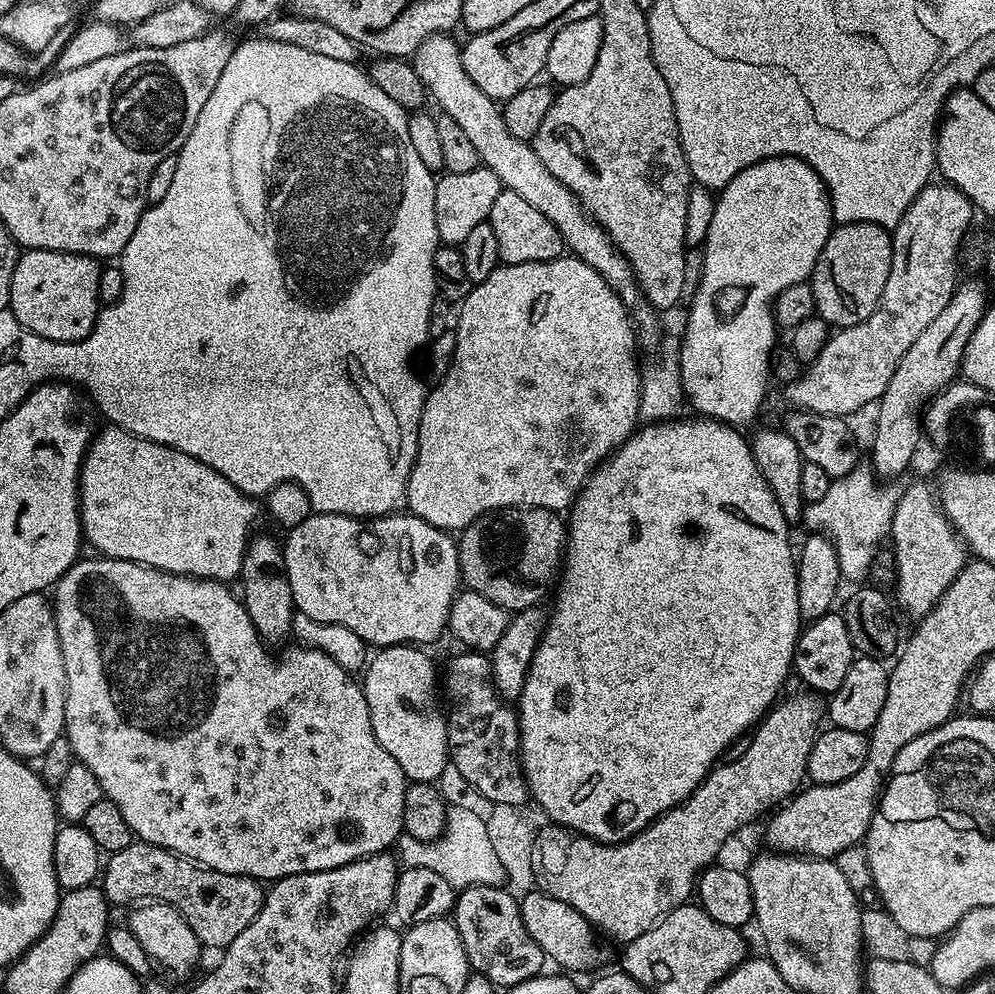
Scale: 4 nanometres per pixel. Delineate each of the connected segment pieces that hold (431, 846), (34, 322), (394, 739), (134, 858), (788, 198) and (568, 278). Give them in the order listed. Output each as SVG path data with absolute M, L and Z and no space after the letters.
M449 807L448 827L443 836L436 840L419 840L407 834L401 835L398 841L398 860L404 868L422 866L426 870L434 870L434 874L442 874L446 882L457 890L482 886L500 886L505 883L502 864L494 852L490 842L491 833L488 832L488 821L479 816L475 807Z
M37 248L21 251L18 266L14 266L14 278L10 286L10 311L22 327L47 340L71 344L84 340L92 333L92 327L96 324L96 317L102 307L98 294L101 267L101 261L94 256Z
M411 643L381 647L377 656L367 661L362 687L370 710L370 726L374 726L374 738L378 738L382 750L402 766L409 781L431 784L439 779L450 757L448 722L436 701L438 668L424 651Z
M134 842L126 846L126 850L118 850L107 857L102 868L102 887L104 897L112 906L152 901L176 908L184 915L201 945L217 950L227 948L250 922L254 922L264 905L265 893L261 881L253 880L251 876L222 874L177 856L175 852L143 842Z
M775 156L766 158L760 162L754 162L754 166L746 166L724 188L719 189L716 205L712 208L712 217L708 220L708 229L704 232L704 261L700 264L700 281L696 284L696 293L692 296L692 305L688 308L688 321L684 324L684 341L680 344L678 355L681 366L681 382L684 394L689 405L697 408L699 415L704 418L719 420L733 426L748 424L760 412L764 404L764 395L768 392L768 380L770 384L770 365L774 359L776 344L776 314L774 305L778 294L786 290L786 286L803 284L811 277L814 266L818 262L818 254L822 254L822 246L826 246L826 238L830 238L834 227L832 218L832 200L828 197L828 188L823 178L817 174L811 166L797 156Z
M565 254L559 256L557 260L547 260L546 262L526 262L525 264L505 264L501 263L500 267L494 270L494 274L490 274L490 278L486 278L480 284L473 284L470 294L459 305L458 315L454 320L454 331L456 334L456 353L452 359L452 365L446 375L439 377L436 389L429 391L424 398L424 409L422 410L422 418L418 426L418 450L416 451L416 461L412 467L412 473L408 479L408 499L406 501L407 511L413 516L424 519L430 526L443 528L449 534L456 534L463 530L466 526L470 526L479 516L486 516L490 512L498 512L506 508L544 508L548 512L563 513L565 510L571 509L576 496L580 493L580 489L584 487L588 477L596 471L598 464L603 464L629 436L632 435L638 424L640 415L640 371L638 360L636 362L636 334L637 329L634 327L633 317L630 315L630 309L623 304L618 294L606 284L602 278L602 274L592 269L590 265L579 259L579 257Z

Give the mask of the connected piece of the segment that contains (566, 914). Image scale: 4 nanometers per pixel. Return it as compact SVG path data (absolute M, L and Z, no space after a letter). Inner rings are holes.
M539 890L529 892L519 901L520 917L530 938L534 938L534 942L538 942L538 946L551 963L553 960L554 963L561 964L564 967L561 969L572 974L592 971L595 973L605 967L603 964L608 960L609 941L602 938L601 933L585 916L578 914L570 906L566 906L566 902L558 902L558 898L547 896ZM595 968L600 969L595 970Z

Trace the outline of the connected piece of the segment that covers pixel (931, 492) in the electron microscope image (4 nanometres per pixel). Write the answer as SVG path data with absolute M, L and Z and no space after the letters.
M912 484L900 492L900 501L892 519L890 544L894 549L895 603L906 615L923 618L940 596L946 594L966 563L964 542L953 530L952 523L944 517L944 509L933 485L931 488L928 484Z

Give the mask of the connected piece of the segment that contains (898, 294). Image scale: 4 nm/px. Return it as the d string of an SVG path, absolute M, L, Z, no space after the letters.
M929 182L917 194L914 202L910 202L906 214L902 214L895 228L891 229L890 278L886 278L886 290L882 290L880 306L874 310L874 314L870 314L870 318L829 335L824 349L814 363L801 371L799 380L783 385L782 392L792 404L791 407L845 418L864 405L877 403L886 386L890 386L890 378L894 378L894 370L898 370L898 362L902 362L906 350L910 350L918 334L922 334L922 330L926 330L926 326L930 326L930 322L942 314L946 302L950 302L956 293L956 259L960 256L960 243L972 224L974 209L962 190L947 182L936 183Z

